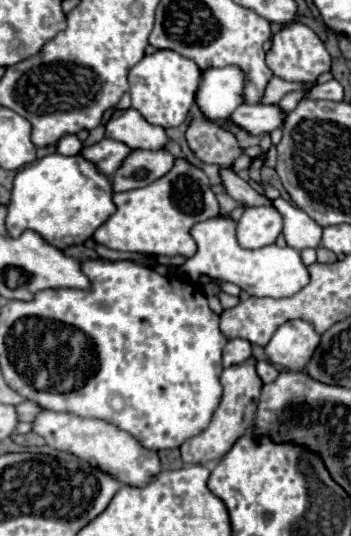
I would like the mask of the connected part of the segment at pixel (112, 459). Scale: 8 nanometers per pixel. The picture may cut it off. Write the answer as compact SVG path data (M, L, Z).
M42 411L34 419L34 433L42 435L46 439L46 445L58 451L66 451L76 455L78 459L90 463L92 467L98 467L102 473L108 473L110 477L122 481L130 487L146 487L150 485L158 473L162 471L162 463L156 451L150 451L142 447L132 435L118 429L116 425L104 421L104 419L84 419L72 413L54 413L54 411Z

